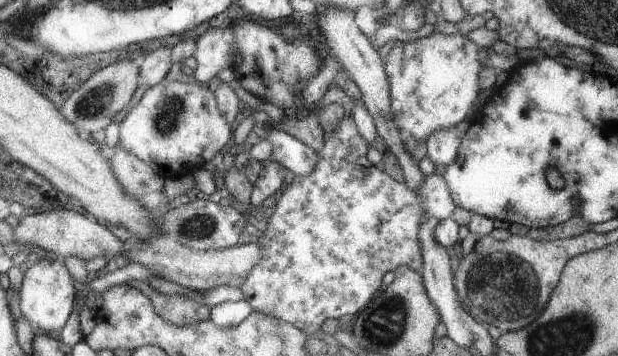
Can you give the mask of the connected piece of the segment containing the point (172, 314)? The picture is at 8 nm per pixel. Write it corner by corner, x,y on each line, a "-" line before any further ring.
128,281
127,285
139,289
143,295
148,296
159,315
173,325
191,325
210,319
211,308
190,297
180,294
167,295
142,281

